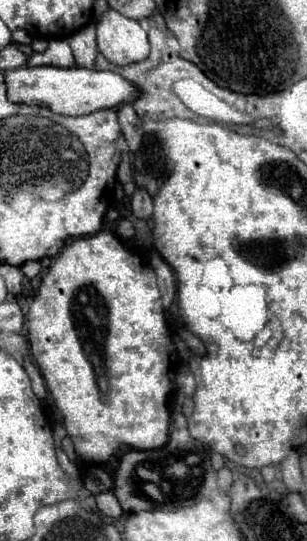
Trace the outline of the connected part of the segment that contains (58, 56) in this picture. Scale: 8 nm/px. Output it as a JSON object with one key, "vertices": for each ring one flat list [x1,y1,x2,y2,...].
{"vertices":[[53,40,43,54,33,54,29,58,29,66,73,66,73,54,67,40]]}

